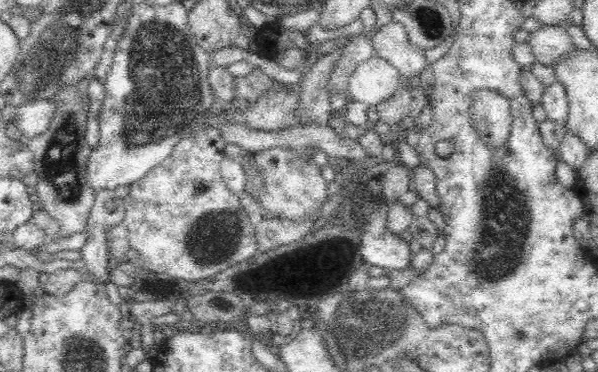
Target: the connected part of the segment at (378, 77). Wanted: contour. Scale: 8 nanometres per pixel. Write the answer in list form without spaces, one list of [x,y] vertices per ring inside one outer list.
[[[380,56],[369,57],[354,70],[349,81],[348,99],[367,108],[388,101],[401,87],[403,77]]]

